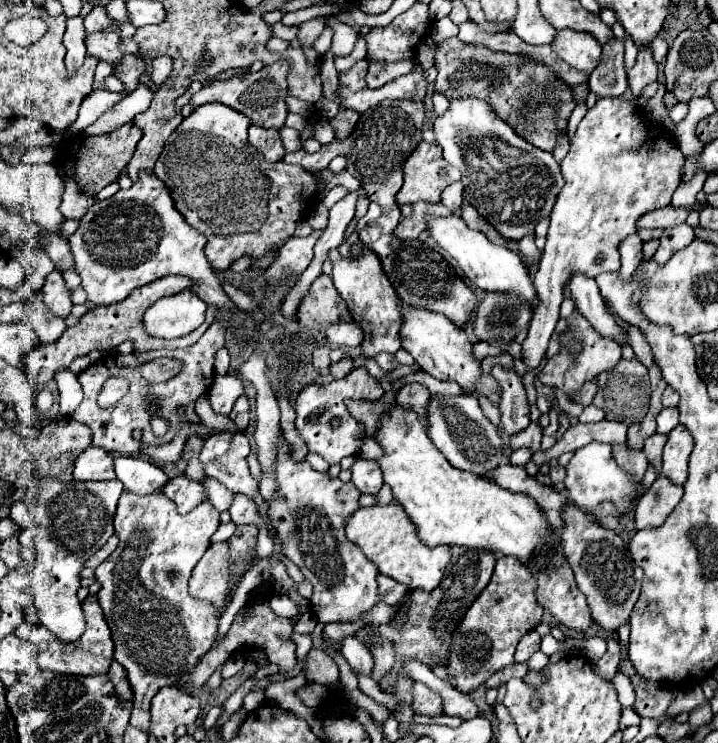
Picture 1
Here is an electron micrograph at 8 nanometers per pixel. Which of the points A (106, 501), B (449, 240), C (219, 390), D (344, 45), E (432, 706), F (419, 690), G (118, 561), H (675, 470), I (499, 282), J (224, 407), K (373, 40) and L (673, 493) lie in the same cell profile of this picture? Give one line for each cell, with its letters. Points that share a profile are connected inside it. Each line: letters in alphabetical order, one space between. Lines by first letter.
A
B I
C J
D
E F
G
H
K
L

